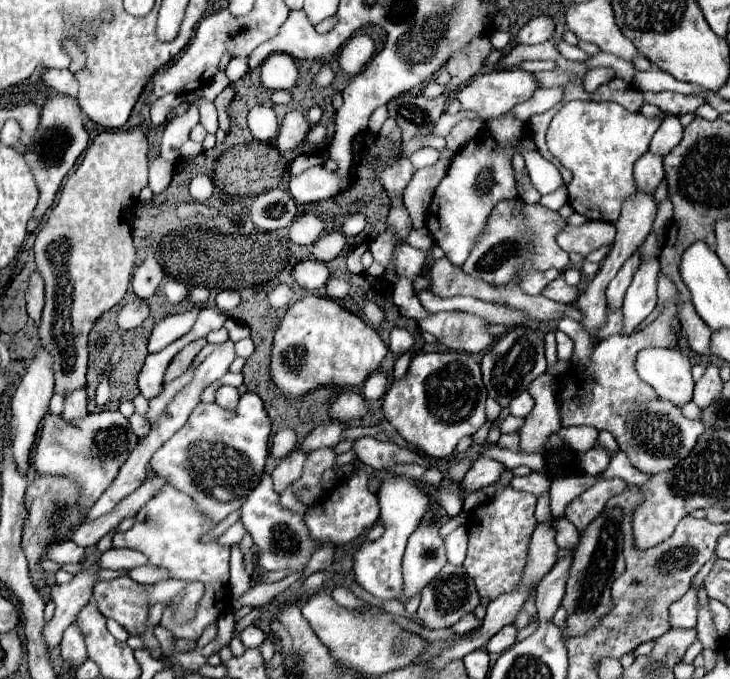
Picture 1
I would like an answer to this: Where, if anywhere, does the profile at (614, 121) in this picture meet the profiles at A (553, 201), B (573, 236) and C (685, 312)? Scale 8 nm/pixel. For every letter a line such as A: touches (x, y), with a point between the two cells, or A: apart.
A: touches (567, 193)
B: touches (600, 221)
C: apart

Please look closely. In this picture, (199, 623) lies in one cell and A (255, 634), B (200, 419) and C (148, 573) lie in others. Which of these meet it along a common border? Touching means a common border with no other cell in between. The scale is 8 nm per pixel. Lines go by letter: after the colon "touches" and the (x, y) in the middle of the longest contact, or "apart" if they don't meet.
A: apart
B: touches (194, 502)
C: touches (160, 568)

